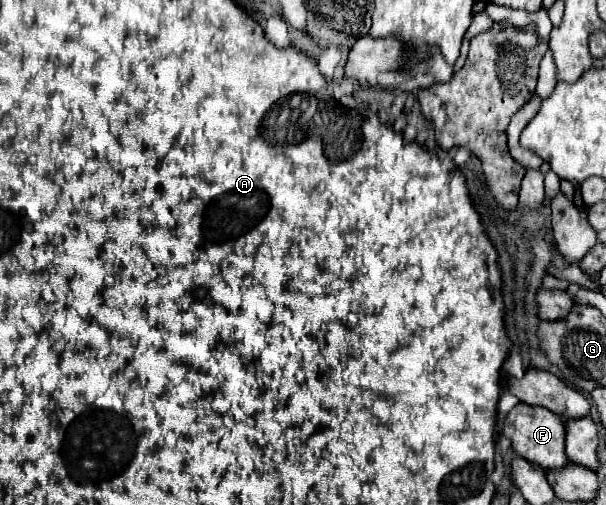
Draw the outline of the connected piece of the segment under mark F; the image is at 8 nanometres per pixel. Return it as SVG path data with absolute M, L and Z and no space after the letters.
M519 403L505 419L503 435L513 441L513 451L523 459L543 467L543 469L563 469L569 465L569 457L565 453L565 423L561 417L545 411L545 407L531 407Z

